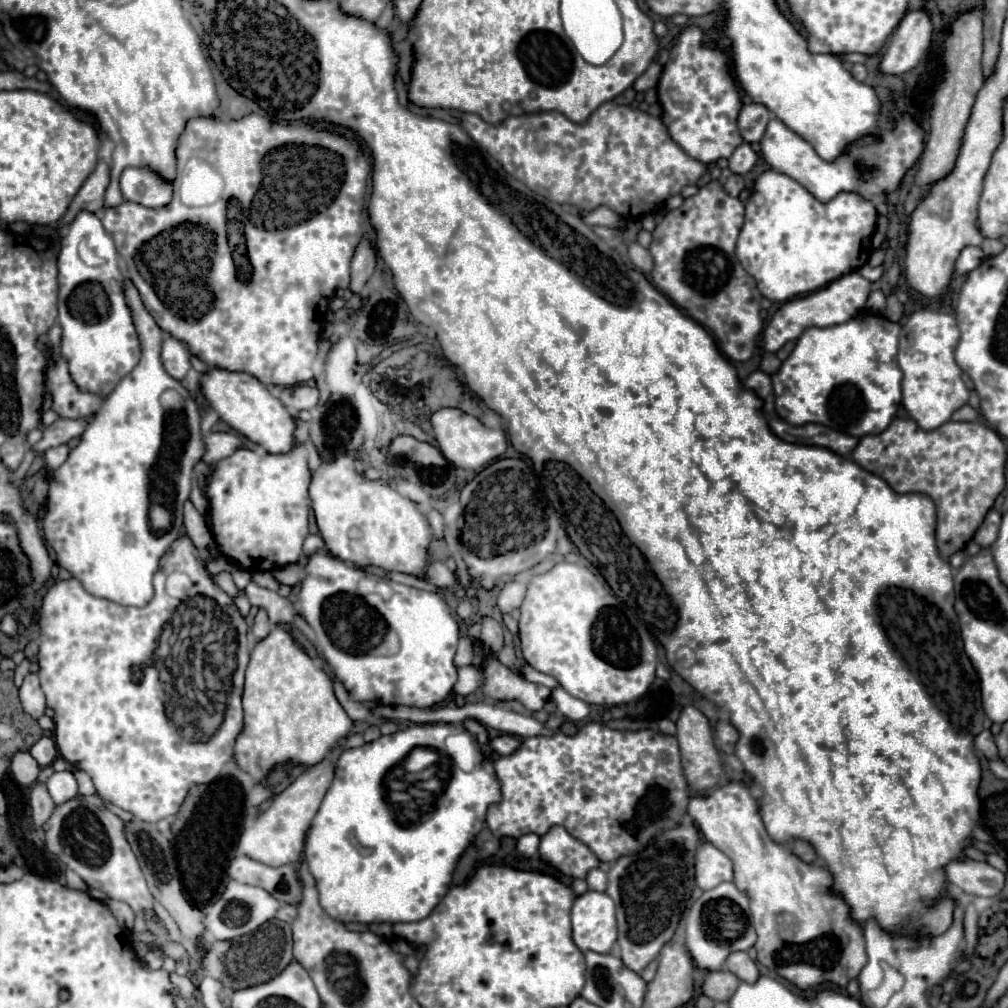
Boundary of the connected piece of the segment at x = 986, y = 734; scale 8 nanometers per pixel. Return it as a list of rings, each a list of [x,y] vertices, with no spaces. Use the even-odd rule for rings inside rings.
[[[984,730],[982,734],[978,734],[976,740],[974,740],[974,746],[976,746],[976,750],[980,750],[988,760],[998,760],[996,742],[994,742],[994,736],[992,736],[990,730]]]

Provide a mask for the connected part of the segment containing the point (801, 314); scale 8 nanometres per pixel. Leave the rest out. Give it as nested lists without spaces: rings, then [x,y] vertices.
[[[852,272],[852,274],[840,276],[838,280],[830,282],[828,286],[824,286],[824,288],[820,288],[808,296],[784,302],[776,310],[776,314],[772,316],[768,326],[764,328],[764,348],[770,352],[776,352],[788,340],[800,338],[800,334],[810,326],[826,328],[826,326],[836,326],[836,324],[842,324],[842,322],[854,318],[864,308],[868,294],[870,294],[870,282],[866,278],[862,278],[858,272]]]

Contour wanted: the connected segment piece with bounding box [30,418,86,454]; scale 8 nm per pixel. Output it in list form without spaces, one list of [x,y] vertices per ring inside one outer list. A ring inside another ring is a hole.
[[[56,420],[52,426],[42,430],[42,438],[40,442],[36,442],[34,446],[30,446],[30,450],[34,450],[36,454],[46,452],[48,448],[66,444],[68,440],[72,440],[74,436],[80,436],[86,428],[86,422],[82,420]]]

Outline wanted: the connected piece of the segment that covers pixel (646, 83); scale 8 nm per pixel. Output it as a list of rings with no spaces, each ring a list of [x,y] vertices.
[[[652,62],[648,66],[648,70],[634,82],[636,92],[644,92],[644,90],[650,90],[650,88],[656,88],[658,78],[660,78],[660,72],[662,72],[662,66],[658,62]]]

